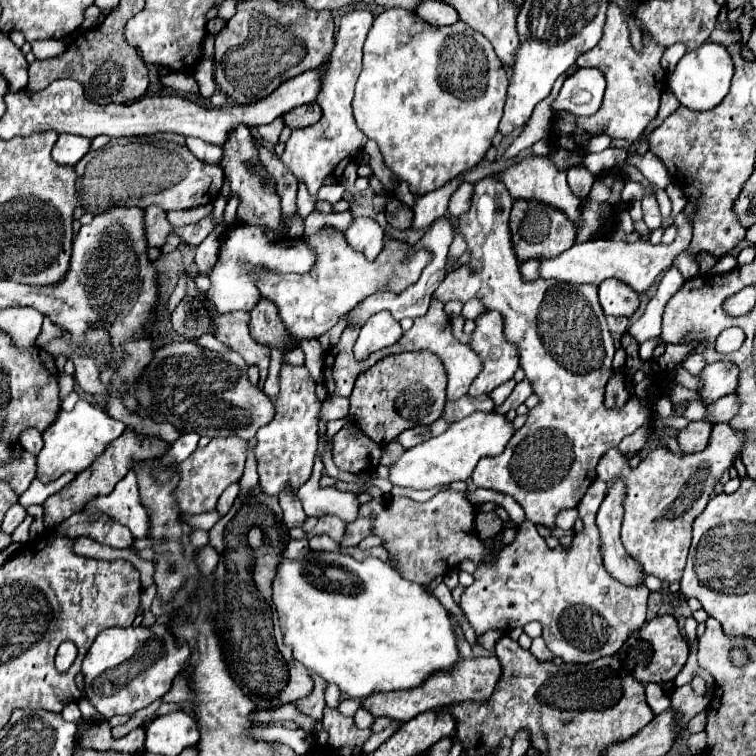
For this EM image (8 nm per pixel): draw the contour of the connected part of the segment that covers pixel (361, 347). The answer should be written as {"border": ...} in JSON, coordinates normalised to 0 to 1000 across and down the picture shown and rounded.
{"border":[[[503,411],[479,430],[468,456],[468,470],[471,475],[481,475],[492,464],[521,456],[521,451],[526,451],[529,446],[532,446],[529,427],[524,427],[513,411]]]}

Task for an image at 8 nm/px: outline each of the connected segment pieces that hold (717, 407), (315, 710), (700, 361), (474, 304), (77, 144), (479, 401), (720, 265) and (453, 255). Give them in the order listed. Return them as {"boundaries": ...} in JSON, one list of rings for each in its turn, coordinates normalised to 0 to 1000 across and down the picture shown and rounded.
{"boundaries":[[[[974,520],[971,522],[960,522],[960,525],[950,528],[947,533],[942,533],[937,538],[939,557],[944,557],[944,560],[955,560],[955,557],[966,560],[968,552],[976,546],[976,541],[979,541],[979,528],[974,525]]],[[[410,888],[410,896],[413,896],[413,901],[415,901],[415,914],[413,914],[405,925],[392,927],[392,933],[397,935],[399,943],[410,946],[413,951],[426,951],[426,940],[429,940],[429,935],[431,935],[429,914],[431,914],[434,903],[431,903],[421,890],[413,890],[413,888]]],[[[918,464],[918,467],[913,467],[913,470],[902,478],[902,485],[905,485],[910,493],[915,493],[915,496],[926,496],[929,488],[934,485],[934,475],[931,475],[929,464]]],[[[624,396],[624,398],[619,398],[619,401],[614,401],[614,406],[611,406],[611,419],[614,422],[630,422],[635,414],[640,414],[643,409],[638,406],[638,401],[632,398],[632,396]]],[[[79,179],[71,197],[69,197],[69,210],[77,218],[101,218],[114,202],[119,200],[119,184],[106,181],[106,179]]],[[[635,522],[635,525],[608,525],[603,530],[593,530],[590,541],[587,541],[587,552],[593,552],[595,557],[606,557],[619,552],[627,544],[651,544],[653,541],[653,530],[648,528],[648,522]]],[[[960,337],[960,340],[952,340],[952,343],[947,345],[947,351],[944,351],[937,361],[939,361],[939,364],[958,364],[958,361],[966,361],[971,353],[974,353],[974,340]]],[[[603,308],[601,319],[595,324],[595,332],[593,332],[593,348],[606,345],[614,337],[614,332],[616,332],[616,319],[614,319],[614,313],[608,308]]]]}

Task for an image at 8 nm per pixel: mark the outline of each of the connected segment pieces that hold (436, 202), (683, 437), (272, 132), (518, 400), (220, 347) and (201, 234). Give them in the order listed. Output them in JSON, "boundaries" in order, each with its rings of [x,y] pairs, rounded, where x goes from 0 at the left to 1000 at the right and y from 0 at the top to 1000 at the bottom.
{"boundaries":[[[[598,237],[587,247],[553,261],[550,269],[548,269],[548,274],[545,274],[548,290],[545,290],[545,298],[540,303],[545,303],[545,306],[563,303],[574,290],[585,287],[587,279],[593,279],[593,263],[595,263],[595,258],[601,255],[601,250],[606,245],[608,245],[608,239]]],[[[921,557],[921,560],[913,560],[907,567],[902,567],[897,573],[897,586],[907,599],[926,599],[937,591],[939,573],[942,573],[939,560]]],[[[370,155],[370,157],[362,157],[362,160],[354,163],[354,165],[344,165],[344,168],[341,168],[341,176],[344,176],[344,181],[347,181],[349,187],[354,187],[354,189],[368,189],[368,181],[370,181],[373,171],[376,171],[376,157]]],[[[688,504],[688,507],[683,507],[683,512],[680,512],[680,517],[677,517],[677,522],[667,530],[667,536],[661,536],[661,538],[656,538],[653,544],[659,544],[659,546],[672,546],[675,541],[683,541],[685,536],[690,536],[701,522],[706,520],[706,515],[704,515],[704,507],[701,504]]],[[[269,442],[267,444],[255,450],[261,456],[283,464],[296,467],[304,462],[300,456],[291,454],[283,444],[278,442]]],[[[275,284],[265,295],[246,298],[246,300],[233,300],[228,308],[233,308],[235,313],[241,313],[241,319],[246,319],[251,327],[262,327],[280,303],[283,303],[283,298],[280,298],[280,290]]]]}

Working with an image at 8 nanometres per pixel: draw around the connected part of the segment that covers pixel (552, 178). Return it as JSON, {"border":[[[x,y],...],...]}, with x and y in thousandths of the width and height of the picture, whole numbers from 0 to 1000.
{"border":[[[698,205],[690,213],[669,221],[667,226],[653,231],[656,237],[661,237],[661,242],[669,245],[669,250],[675,253],[675,258],[680,263],[690,261],[690,263],[709,263],[709,266],[720,266],[733,271],[735,276],[746,279],[759,295],[767,290],[767,271],[770,266],[765,261],[757,258],[751,242],[749,242],[749,229],[735,224],[735,218],[725,210],[725,208],[714,208],[714,205]]]}

